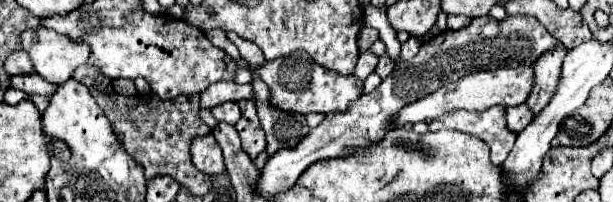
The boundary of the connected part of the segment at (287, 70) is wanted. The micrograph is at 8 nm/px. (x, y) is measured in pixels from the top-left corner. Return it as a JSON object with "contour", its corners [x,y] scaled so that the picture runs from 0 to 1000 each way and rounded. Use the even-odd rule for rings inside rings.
{"contour":[[[493,248],[473,257],[473,277],[434,307],[427,337],[421,337],[421,366],[440,436],[440,515],[467,554],[486,554],[486,564],[561,554],[571,505],[591,475],[587,396],[577,396],[577,376],[551,376],[548,356],[538,356],[512,317],[512,297],[506,297],[506,267]]]}

